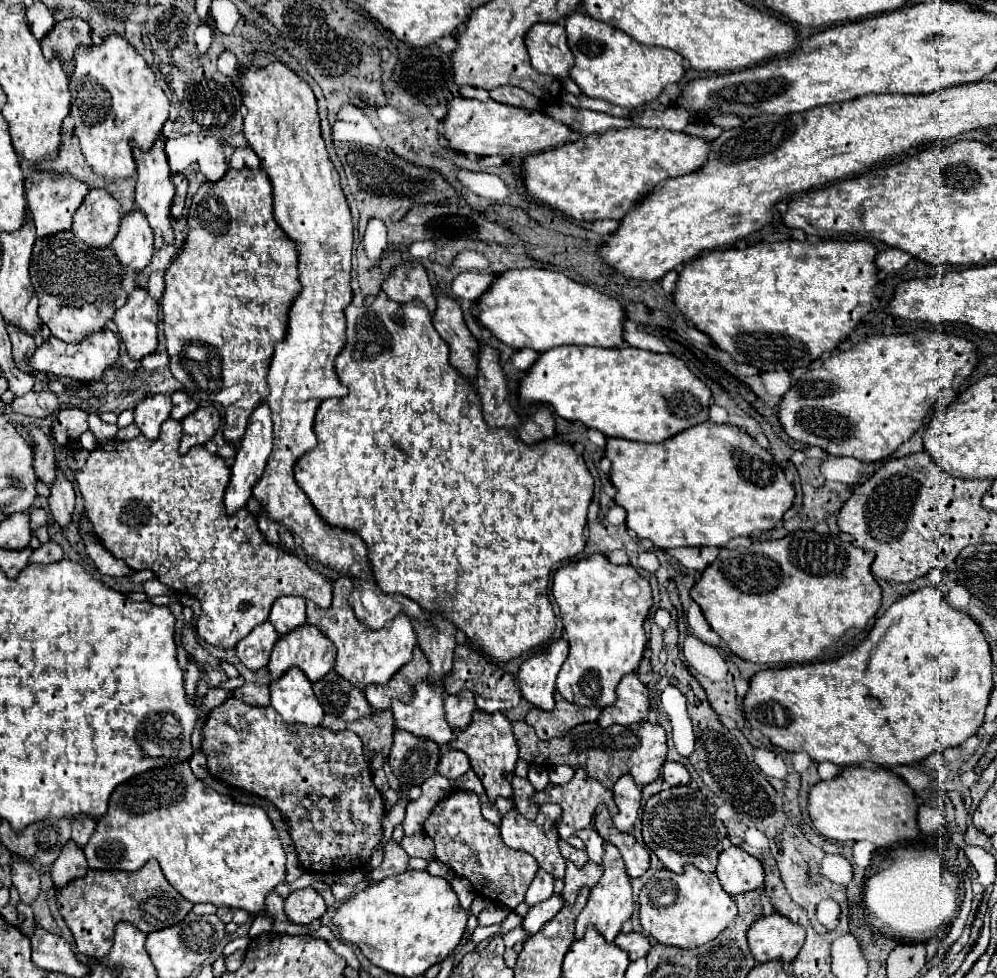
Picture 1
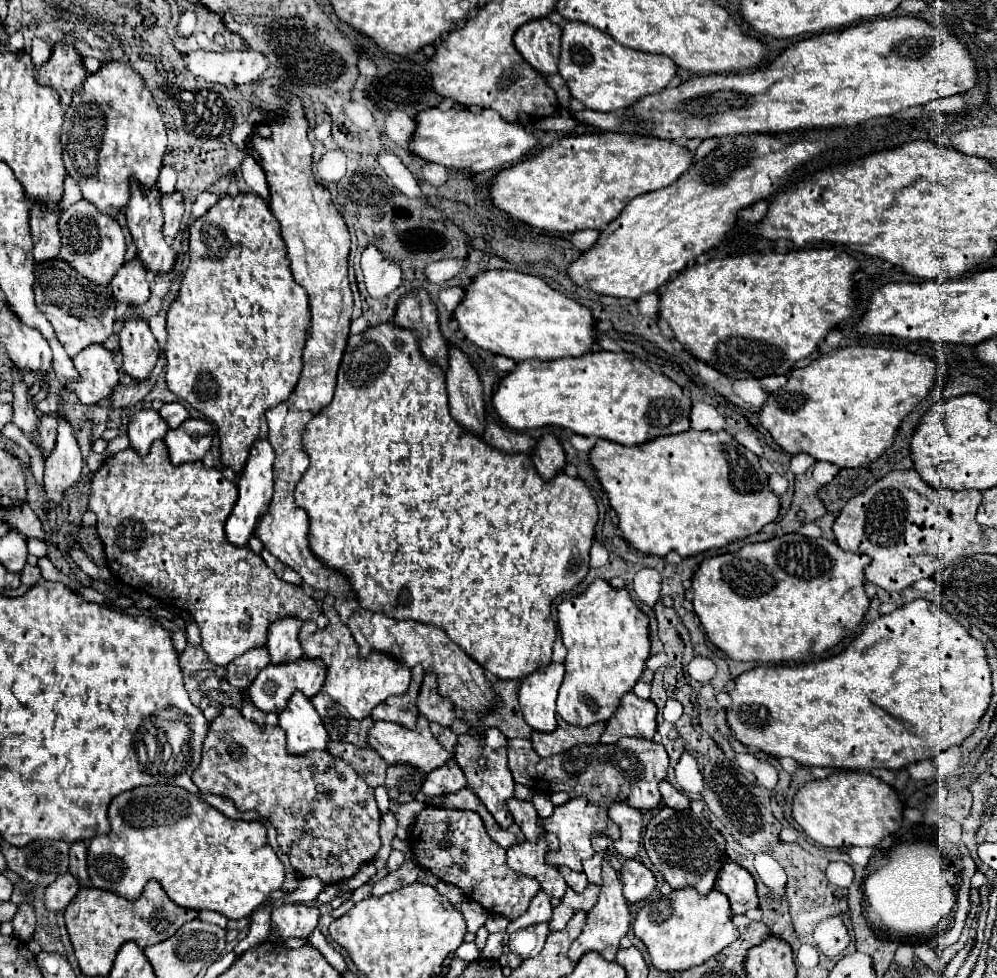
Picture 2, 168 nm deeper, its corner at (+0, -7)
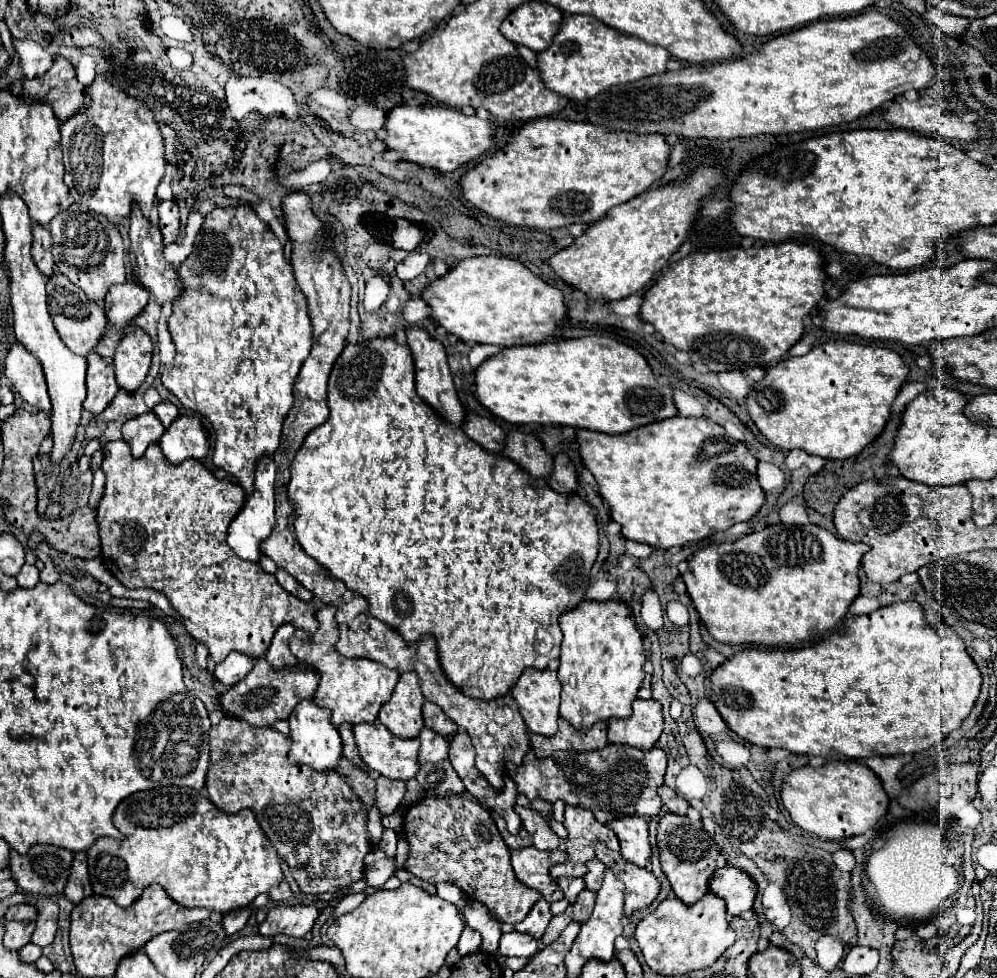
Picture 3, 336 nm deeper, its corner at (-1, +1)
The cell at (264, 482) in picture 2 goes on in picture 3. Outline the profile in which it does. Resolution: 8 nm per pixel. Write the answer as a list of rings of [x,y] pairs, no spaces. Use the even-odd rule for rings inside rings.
[[[261,457],[255,467],[255,489],[251,495],[247,495],[241,511],[229,525],[227,533],[227,543],[229,547],[243,559],[247,561],[257,561],[259,559],[259,543],[269,537],[273,525],[275,525],[275,493],[273,493],[273,483],[275,483],[275,463],[271,457]]]

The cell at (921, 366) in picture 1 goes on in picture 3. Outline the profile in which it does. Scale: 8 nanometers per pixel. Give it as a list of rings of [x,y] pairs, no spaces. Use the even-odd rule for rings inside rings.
[[[827,341],[813,347],[803,357],[787,357],[771,367],[759,383],[753,383],[747,395],[747,411],[759,431],[783,451],[805,449],[809,455],[825,459],[847,459],[855,457],[859,449],[865,449],[865,445],[875,441],[875,437],[885,429],[891,417],[891,405],[907,377],[909,367],[905,359],[887,347]]]

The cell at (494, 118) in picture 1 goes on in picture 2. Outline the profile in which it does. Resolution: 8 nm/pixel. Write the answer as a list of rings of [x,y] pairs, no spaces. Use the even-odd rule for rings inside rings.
[[[426,109],[416,115],[416,131],[412,133],[412,139],[408,141],[408,149],[422,157],[424,161],[432,161],[438,165],[444,165],[448,169],[468,169],[470,173],[482,173],[488,169],[500,169],[506,165],[512,165],[520,161],[528,151],[532,151],[536,145],[536,139],[532,133],[528,133],[522,125],[510,125],[508,121],[502,121],[498,113],[492,109],[482,109],[480,113],[472,113],[468,109]]]

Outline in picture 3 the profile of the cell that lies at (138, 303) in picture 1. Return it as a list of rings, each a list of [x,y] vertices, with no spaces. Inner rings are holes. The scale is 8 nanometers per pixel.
[[[131,327],[119,341],[113,365],[117,383],[125,391],[135,391],[147,377],[153,355],[153,341],[141,327]]]

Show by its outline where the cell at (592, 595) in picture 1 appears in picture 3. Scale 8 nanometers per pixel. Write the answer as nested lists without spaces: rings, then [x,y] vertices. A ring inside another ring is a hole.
[[[585,599],[579,607],[563,613],[559,617],[559,625],[563,631],[561,643],[561,665],[559,665],[559,683],[563,685],[561,691],[561,717],[567,719],[575,729],[589,729],[595,721],[607,721],[611,717],[629,717],[631,703],[637,697],[637,691],[645,679],[643,665],[645,665],[645,647],[643,637],[637,629],[633,619],[633,611],[625,601],[609,599],[609,601],[595,601]]]

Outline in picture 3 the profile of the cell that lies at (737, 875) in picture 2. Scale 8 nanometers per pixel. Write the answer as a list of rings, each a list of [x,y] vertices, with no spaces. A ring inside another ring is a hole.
[[[725,865],[719,867],[711,877],[709,891],[725,899],[727,913],[733,917],[733,915],[743,915],[753,907],[757,885],[747,871],[737,869],[733,865]]]

